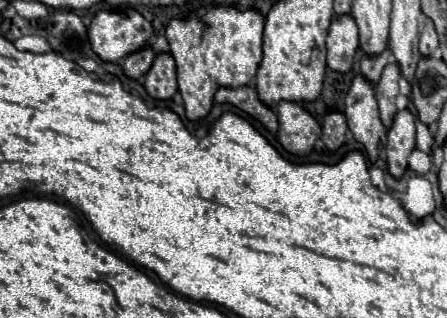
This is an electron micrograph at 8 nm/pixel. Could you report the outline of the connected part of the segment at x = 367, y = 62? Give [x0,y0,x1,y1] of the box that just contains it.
[361,48,396,84]

